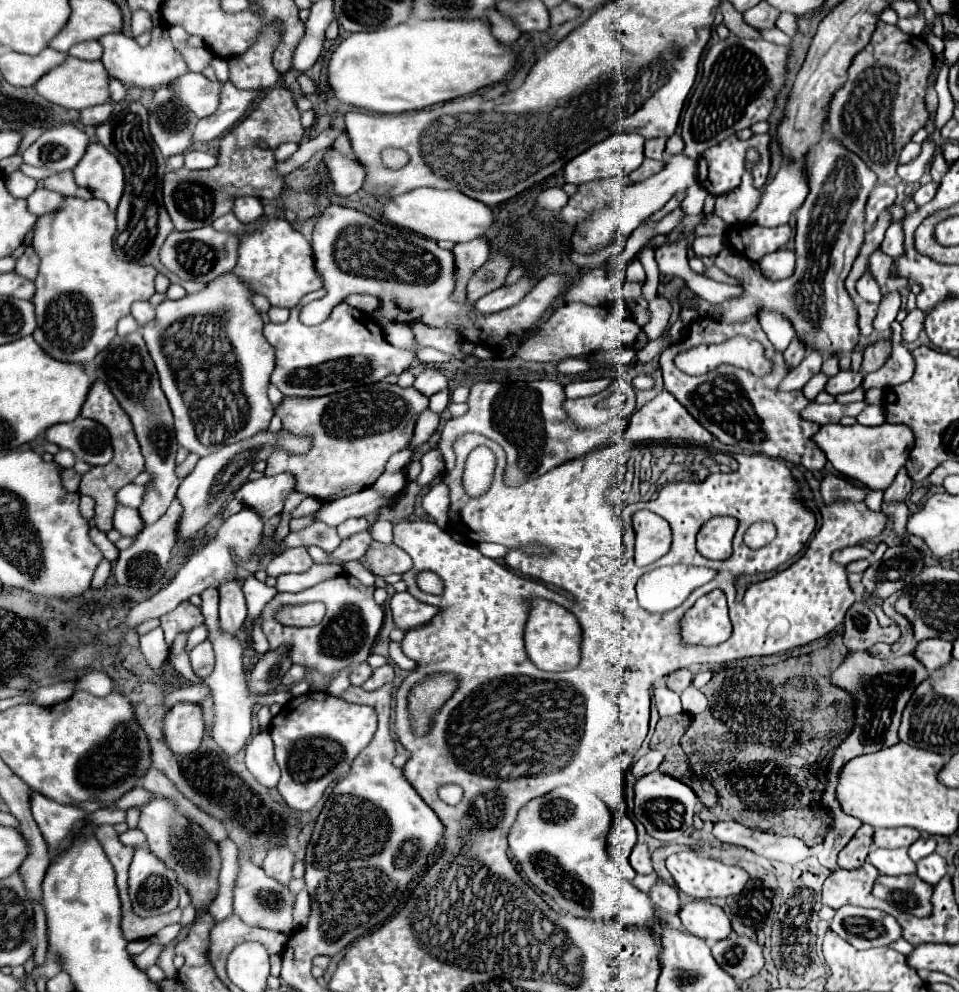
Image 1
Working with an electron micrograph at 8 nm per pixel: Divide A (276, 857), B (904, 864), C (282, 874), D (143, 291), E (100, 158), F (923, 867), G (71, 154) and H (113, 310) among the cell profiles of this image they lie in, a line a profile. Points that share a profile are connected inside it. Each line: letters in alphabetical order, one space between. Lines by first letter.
A C
B
D H
E
F
G

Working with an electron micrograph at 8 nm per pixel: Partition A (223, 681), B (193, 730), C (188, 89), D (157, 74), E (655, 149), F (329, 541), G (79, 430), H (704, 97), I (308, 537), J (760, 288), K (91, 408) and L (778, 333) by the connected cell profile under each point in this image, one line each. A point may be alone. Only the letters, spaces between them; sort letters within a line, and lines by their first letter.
A
B
C
D
E
F I
G
H
J
K
L

